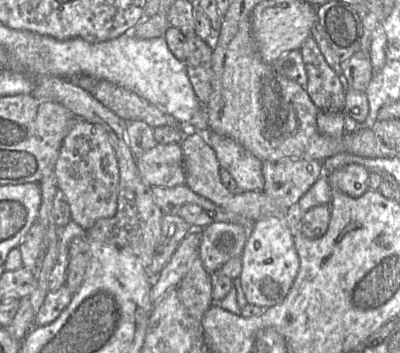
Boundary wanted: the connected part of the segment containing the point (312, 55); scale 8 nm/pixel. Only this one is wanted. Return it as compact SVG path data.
M309 36L300 48L308 82L306 91L319 110L343 111L344 78L326 62L314 38Z

